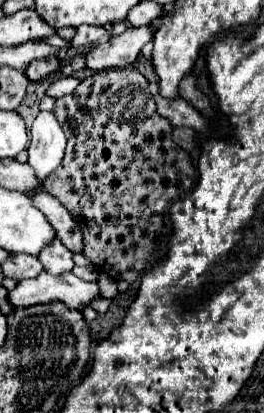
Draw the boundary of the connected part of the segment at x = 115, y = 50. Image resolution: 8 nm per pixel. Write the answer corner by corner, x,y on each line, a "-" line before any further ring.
129,27
123,35
115,35
109,41
95,47
85,55
85,63
89,69
111,69
111,67
125,67
137,61
139,51
145,43
153,41
155,27

